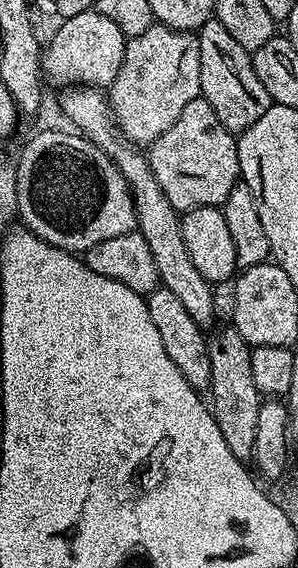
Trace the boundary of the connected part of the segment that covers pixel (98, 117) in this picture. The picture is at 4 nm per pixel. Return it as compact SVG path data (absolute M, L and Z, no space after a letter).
M81 87L66 93L69 94L62 99L61 109L70 121L68 124L81 136L99 146L117 164L123 179L127 179L137 212L136 232L141 233L143 239L147 239L151 255L155 255L160 284L183 302L184 309L190 313L191 319L195 319L199 328L212 330L213 320L217 317L217 301L213 298L214 286L203 275L199 275L199 267L191 263L191 255L187 255L187 243L183 243L179 210L167 203L163 187L155 183L148 156L132 141L126 141L121 136L121 130L117 128L117 123L113 119L113 110L109 108L106 94L100 88Z

